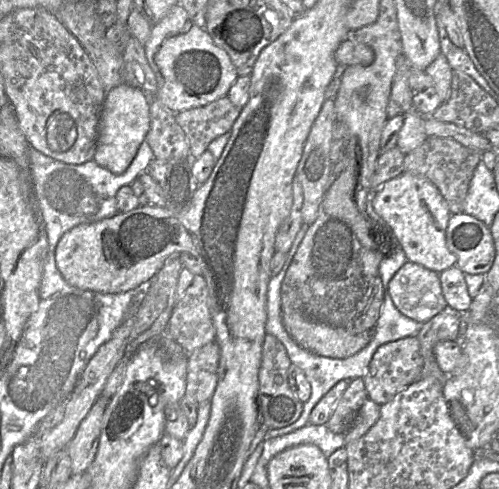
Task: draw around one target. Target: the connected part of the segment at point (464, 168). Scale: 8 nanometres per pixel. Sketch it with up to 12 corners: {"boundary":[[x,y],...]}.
{"boundary":[[428,137],[404,172],[431,181],[451,214],[463,211],[480,151]]}

